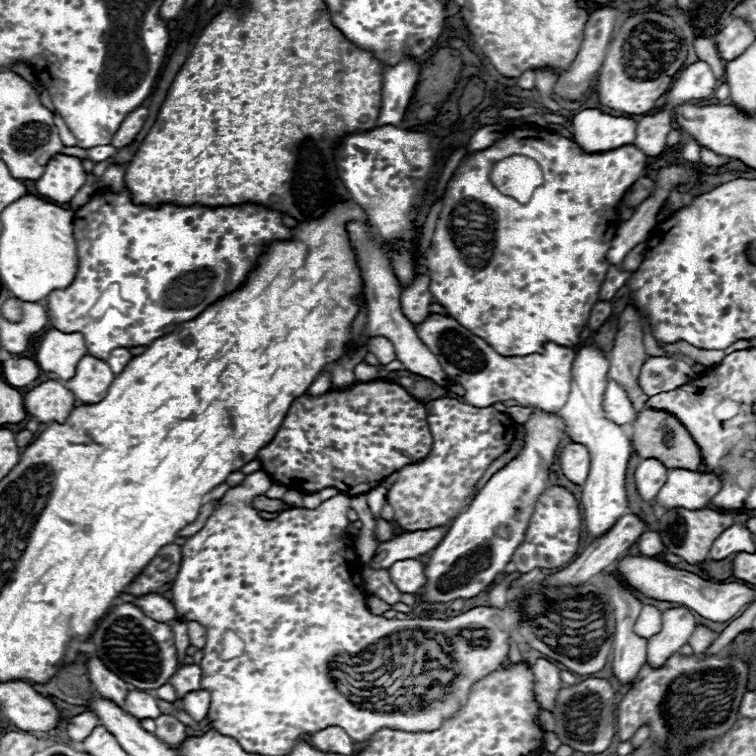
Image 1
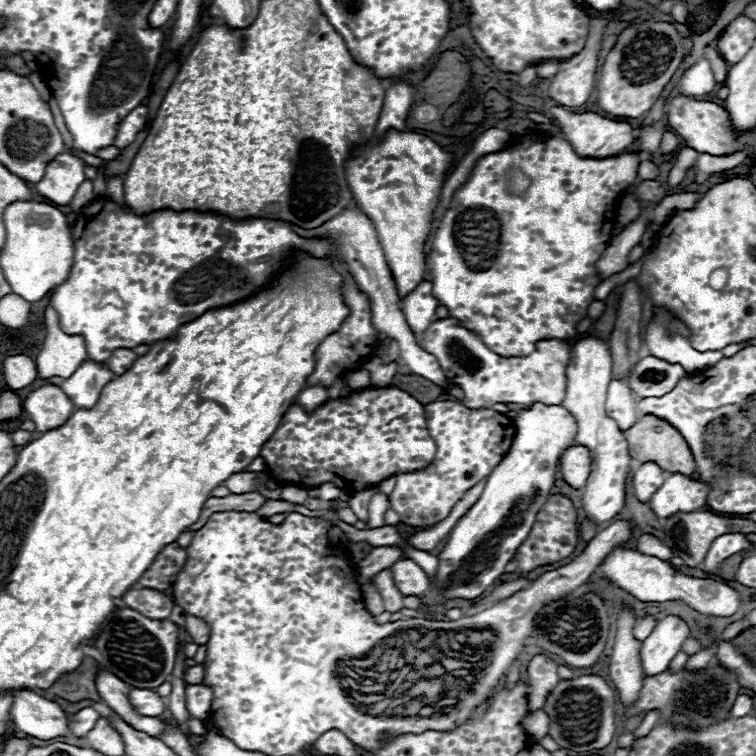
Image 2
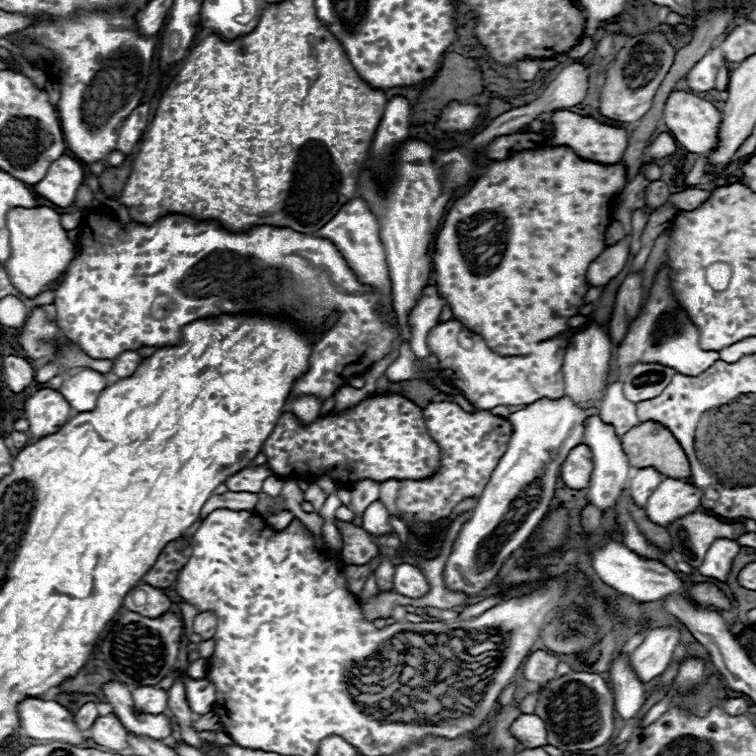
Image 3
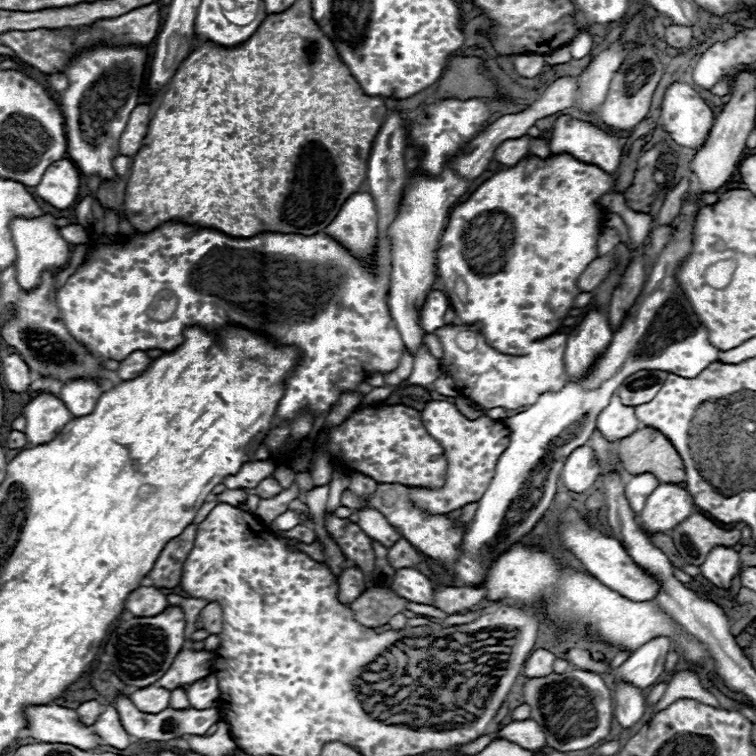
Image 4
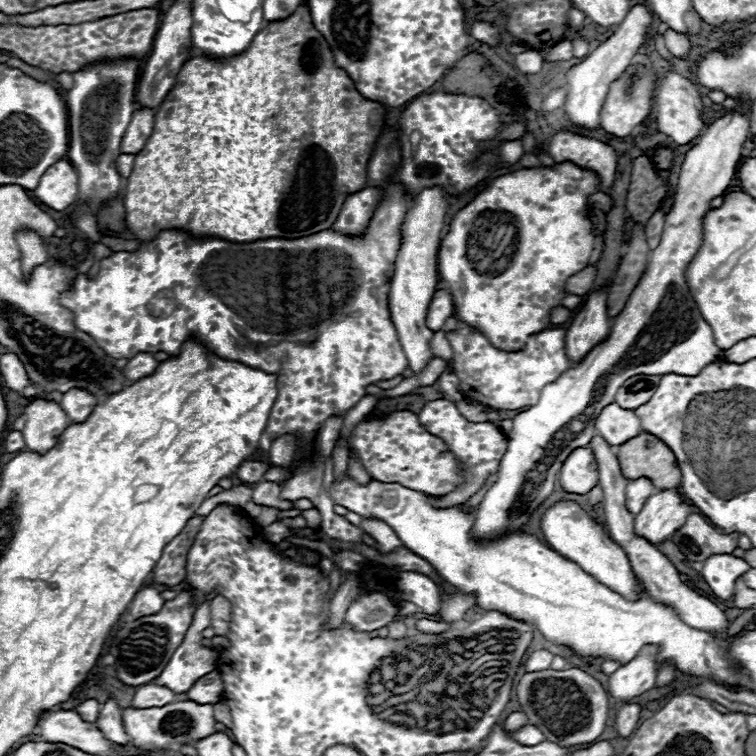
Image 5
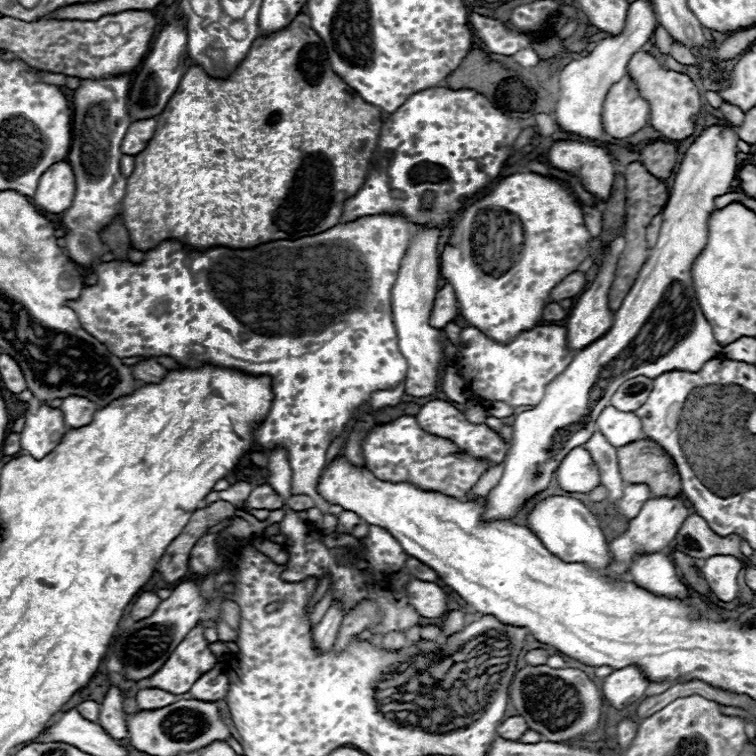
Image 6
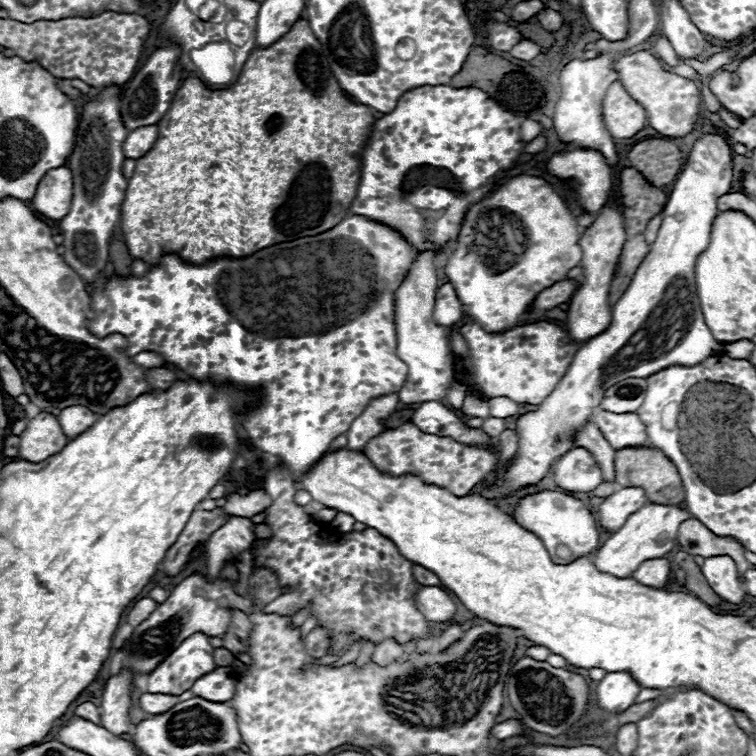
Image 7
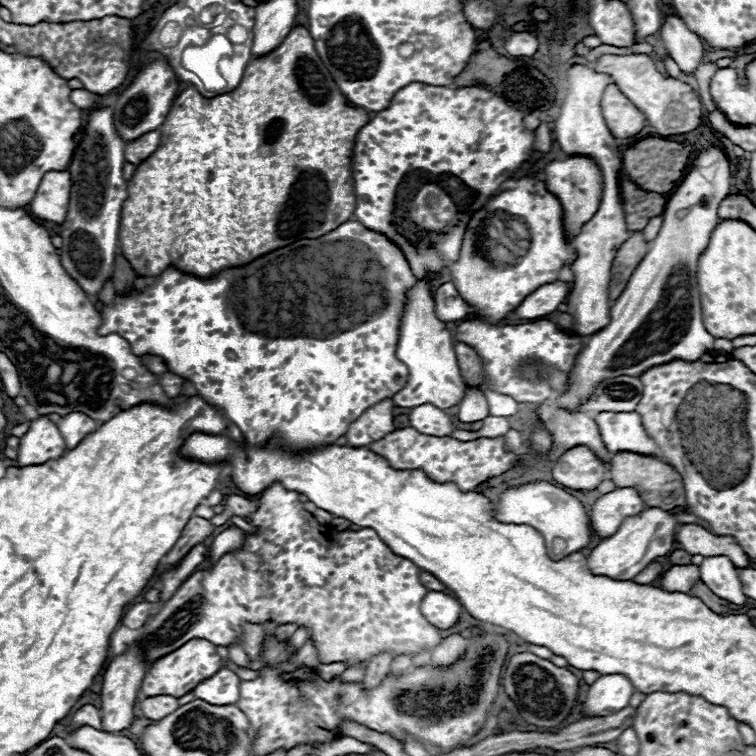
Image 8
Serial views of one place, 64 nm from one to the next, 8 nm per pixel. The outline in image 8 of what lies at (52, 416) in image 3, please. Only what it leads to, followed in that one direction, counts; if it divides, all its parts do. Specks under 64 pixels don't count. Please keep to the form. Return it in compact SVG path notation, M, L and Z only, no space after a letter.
M40 416L30 422L28 432L20 438L18 448L18 464L44 464L48 460L56 460L64 454L66 442L58 430L58 426Z

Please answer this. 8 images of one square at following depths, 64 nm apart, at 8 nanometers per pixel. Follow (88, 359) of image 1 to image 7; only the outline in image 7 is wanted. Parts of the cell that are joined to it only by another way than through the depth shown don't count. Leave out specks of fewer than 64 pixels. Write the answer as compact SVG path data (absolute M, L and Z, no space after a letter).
M68 406L60 412L58 416L60 420L60 426L64 428L64 434L68 438L72 436L78 436L80 432L88 430L94 422L96 422L96 414L88 408L88 406Z

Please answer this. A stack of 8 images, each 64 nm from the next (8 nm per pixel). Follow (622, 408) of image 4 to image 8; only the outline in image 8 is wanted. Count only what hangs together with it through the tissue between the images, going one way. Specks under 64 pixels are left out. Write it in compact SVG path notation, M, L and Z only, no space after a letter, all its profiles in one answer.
M600 412L594 416L600 436L612 454L616 452L640 452L646 456L658 456L656 442L646 434L638 412Z

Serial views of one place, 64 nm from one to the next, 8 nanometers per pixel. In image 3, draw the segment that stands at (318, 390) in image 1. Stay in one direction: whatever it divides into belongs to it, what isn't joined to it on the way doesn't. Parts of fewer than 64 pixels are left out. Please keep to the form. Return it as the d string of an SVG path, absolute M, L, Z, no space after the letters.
M304 394L304 396L298 396L292 402L288 402L286 408L296 412L296 416L300 416L300 420L304 420L304 424L308 424L308 420L314 420L320 414L322 400L312 394Z

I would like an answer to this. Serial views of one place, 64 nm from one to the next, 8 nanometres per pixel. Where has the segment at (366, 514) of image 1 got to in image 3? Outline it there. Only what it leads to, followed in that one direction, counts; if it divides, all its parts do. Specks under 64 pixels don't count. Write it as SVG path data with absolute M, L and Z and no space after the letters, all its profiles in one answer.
M362 480L352 488L352 504L350 508L356 514L364 514L364 510L378 498L380 494L380 484L374 480Z

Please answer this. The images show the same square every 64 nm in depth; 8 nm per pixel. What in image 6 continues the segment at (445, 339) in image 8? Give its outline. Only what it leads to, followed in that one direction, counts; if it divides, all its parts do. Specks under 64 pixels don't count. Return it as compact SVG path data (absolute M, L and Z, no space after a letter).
M416 224L412 234L412 244L406 250L396 282L392 286L392 320L398 334L398 348L402 356L408 360L408 374L404 380L406 394L420 398L436 392L440 382L442 368L442 352L438 344L438 332L428 324L428 316L432 310L432 300L438 292L438 238L440 230L432 224Z

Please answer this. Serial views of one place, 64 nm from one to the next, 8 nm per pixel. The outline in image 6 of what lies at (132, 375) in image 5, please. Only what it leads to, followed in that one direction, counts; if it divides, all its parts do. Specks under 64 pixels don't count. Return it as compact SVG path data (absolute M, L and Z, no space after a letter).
M154 358L140 360L138 364L134 364L130 368L132 368L134 378L140 382L160 382L160 378L164 378L164 374L166 374L164 366L160 366Z

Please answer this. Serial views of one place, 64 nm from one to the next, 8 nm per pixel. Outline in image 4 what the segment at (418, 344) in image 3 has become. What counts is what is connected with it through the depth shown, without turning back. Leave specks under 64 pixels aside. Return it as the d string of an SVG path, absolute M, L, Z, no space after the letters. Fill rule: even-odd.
M430 290L422 310L420 310L420 328L424 332L434 332L436 328L444 326L444 312L448 308L448 298L440 290ZM422 346L422 352L418 352L418 358L414 358L414 372L412 376L402 384L418 384L418 386L430 386L438 376L442 374L442 366L438 358L430 358L430 352L426 346Z

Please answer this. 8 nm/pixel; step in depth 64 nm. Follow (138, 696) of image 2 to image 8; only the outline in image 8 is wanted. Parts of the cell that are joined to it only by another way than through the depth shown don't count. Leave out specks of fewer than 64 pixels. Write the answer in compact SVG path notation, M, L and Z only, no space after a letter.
M192 692L182 696L182 698L174 698L174 696L148 696L142 698L140 708L142 714L150 720L162 720L164 716L168 716L168 712L174 712L180 704L187 704L195 699Z

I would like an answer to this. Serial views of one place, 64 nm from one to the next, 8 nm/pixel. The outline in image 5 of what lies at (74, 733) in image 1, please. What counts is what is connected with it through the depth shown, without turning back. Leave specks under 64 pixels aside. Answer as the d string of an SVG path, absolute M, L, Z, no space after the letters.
M86 700L86 702L82 702L82 704L76 708L76 712L82 716L84 722L96 722L96 718L98 718L98 714L100 714L100 702L96 702L96 700Z

